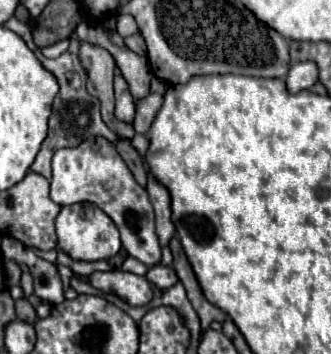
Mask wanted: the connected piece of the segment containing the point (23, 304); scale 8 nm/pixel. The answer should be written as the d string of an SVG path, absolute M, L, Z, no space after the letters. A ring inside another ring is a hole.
M26 298L16 300L16 314L18 314L20 320L24 320L28 324L34 324L36 322L36 310L34 310L34 306Z

